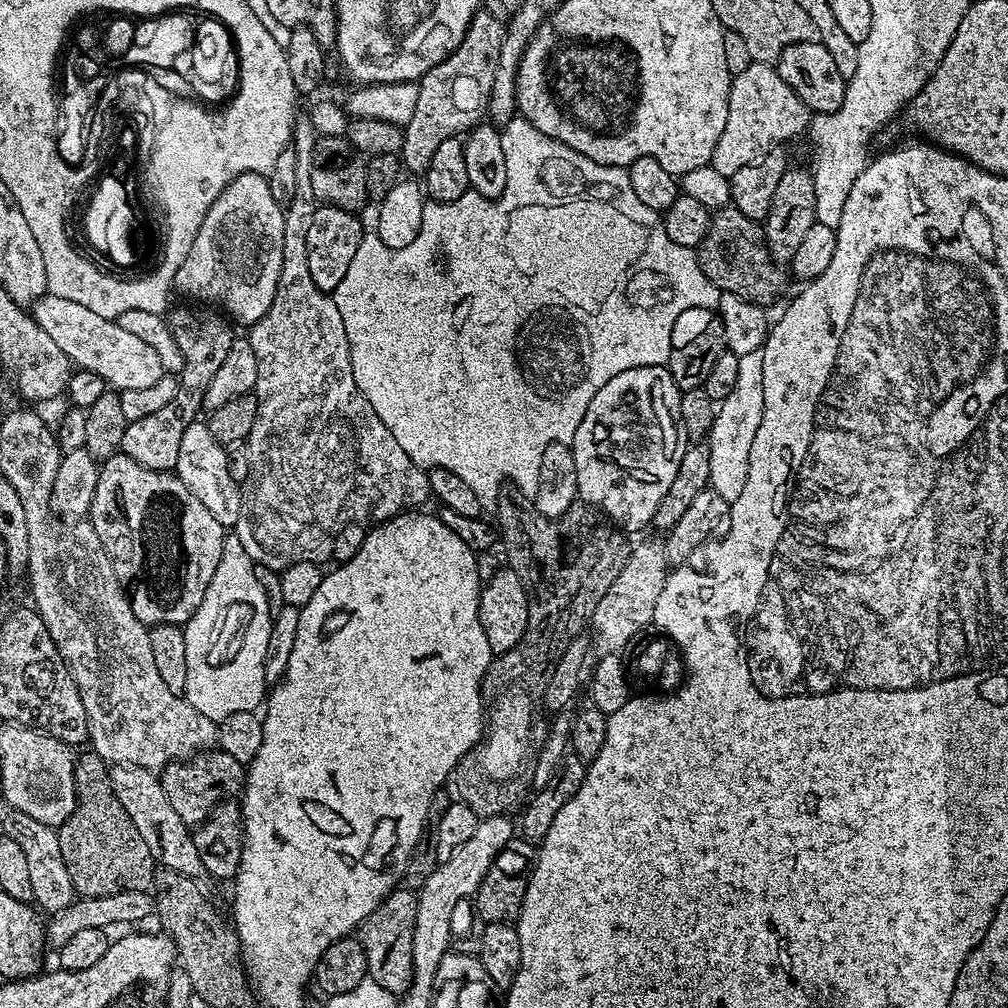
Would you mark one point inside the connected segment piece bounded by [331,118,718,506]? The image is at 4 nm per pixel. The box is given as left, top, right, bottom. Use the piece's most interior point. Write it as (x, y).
(479, 343)

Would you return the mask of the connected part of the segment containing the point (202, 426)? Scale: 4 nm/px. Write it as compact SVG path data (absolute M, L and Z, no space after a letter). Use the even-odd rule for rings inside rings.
M189 422L186 426L182 434L182 446L178 446L178 462L174 474L190 489L194 498L198 498L198 502L202 502L206 510L210 510L210 515L220 525L226 530L235 529L232 527L239 522L240 515L244 512L244 504L246 508L246 500L245 497L244 500L240 497L241 485L236 484L234 478L230 478L225 445L220 444L214 434L210 434L207 423Z

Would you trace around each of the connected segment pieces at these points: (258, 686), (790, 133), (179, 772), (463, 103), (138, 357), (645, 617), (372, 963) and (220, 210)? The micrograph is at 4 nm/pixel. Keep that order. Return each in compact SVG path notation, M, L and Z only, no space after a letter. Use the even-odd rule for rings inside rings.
M236 534L224 537L222 558L218 558L218 570L214 570L214 578L210 578L210 586L206 586L206 598L202 598L202 606L198 606L188 623L183 625L186 638L186 686L182 695L190 702L190 706L194 706L194 710L198 710L198 714L217 722L230 718L230 714L256 712L265 703L264 663L266 646L270 646L274 615L268 609L266 594L254 575L253 553L247 552L243 542L232 535ZM236 608L244 612L244 632L240 632L240 636L224 636L224 632L216 636L216 628L224 628L224 616L232 616ZM212 648L220 648L220 652L228 648L228 656L236 656L236 660L208 660L208 652L212 652Z
M753 62L742 70L742 74L732 77L730 98L726 110L726 130L714 146L711 166L718 174L731 178L742 170L742 166L753 164L773 148L783 145L783 140L792 140L803 133L812 122L813 113L794 94L792 87L776 72L772 64Z
M205 750L167 764L159 777L162 790L166 790L166 798L170 798L170 806L174 806L178 818L182 818L184 824L196 826L217 804L225 798L235 797L243 789L246 783L246 768L234 758L230 758L230 754L219 750Z
M477 11L466 34L460 37L459 44L446 59L418 81L418 102L408 124L403 125L404 137L398 153L403 167L416 172L412 174L425 172L430 158L434 158L438 146L442 146L446 138L459 137L485 119L506 28L494 13L484 11Z
M45 294L31 305L30 315L32 319L50 334L50 339L62 349L62 354L71 360L77 369L98 374L109 389L125 392L126 390L143 390L145 386L154 386L158 378L166 375L162 361L152 346L146 346L135 334L122 330L122 326L116 320L102 318L102 314L94 314L94 310L86 310L86 306L78 306L78 302L69 302L66 298L58 298L51 294Z
M659 539L644 540L637 548L635 545L629 551L626 566L622 566L622 574L618 574L618 578L614 578L614 586L610 586L606 594L602 594L602 602L598 602L590 617L593 636L591 639L600 656L623 653L635 641L632 639L644 627L652 624L654 606L658 606L658 598L662 594L669 571L668 558Z
M403 886L393 887L392 893L369 912L360 922L358 939L364 948L368 976L386 990L403 994L412 984L414 966L414 922L418 914L417 893Z
M247 172L234 178L224 187L222 194L218 194L206 218L202 218L202 226L190 246L190 254L186 254L186 262L178 266L175 291L185 292L192 299L189 301L211 306L240 324L257 324L262 314L270 310L274 290L278 290L278 274L282 274L283 229L284 208L270 195L267 175Z

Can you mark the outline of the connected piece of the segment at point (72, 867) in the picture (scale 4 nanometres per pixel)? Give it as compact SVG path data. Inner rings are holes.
M88 772L85 776L83 773L77 779L76 805L70 818L66 818L66 822L60 825L57 836L61 846L62 860L69 870L69 878L72 879L77 893L85 897L117 896L119 892L147 892L153 887L154 877L158 872L157 861L154 859L150 846L146 846L146 838L138 834L138 826L134 826L130 814L122 810L122 802L118 802L114 794L111 779L104 777L103 780L96 772Z

